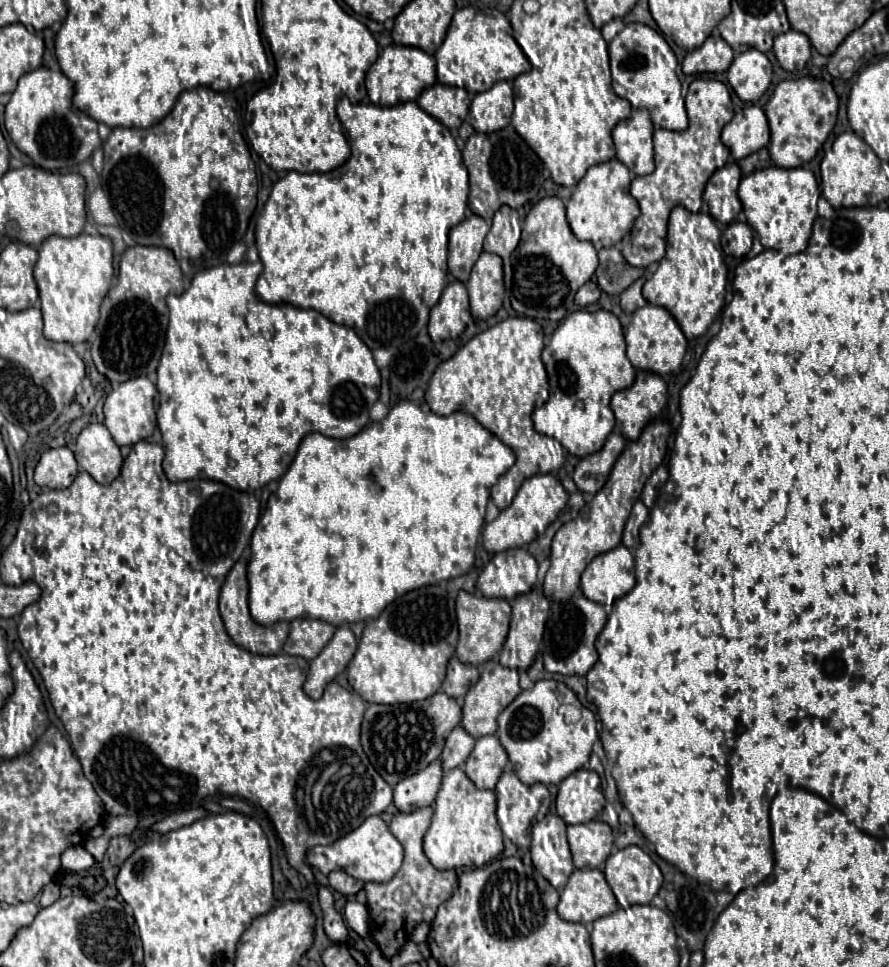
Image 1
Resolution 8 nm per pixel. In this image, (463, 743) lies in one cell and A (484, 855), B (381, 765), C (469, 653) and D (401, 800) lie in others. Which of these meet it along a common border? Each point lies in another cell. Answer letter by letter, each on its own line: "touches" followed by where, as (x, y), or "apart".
A: touches (453, 768)
B: touches (446, 739)
C: apart
D: touches (442, 764)

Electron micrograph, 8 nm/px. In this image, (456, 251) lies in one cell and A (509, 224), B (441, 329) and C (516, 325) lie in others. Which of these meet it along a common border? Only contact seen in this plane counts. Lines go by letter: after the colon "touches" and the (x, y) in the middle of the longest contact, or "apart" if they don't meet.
A: touches (485, 238)
B: touches (458, 280)
C: apart

